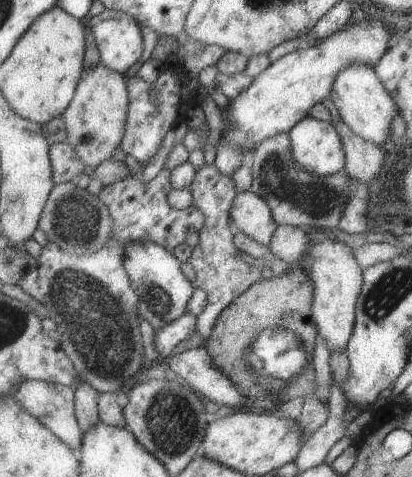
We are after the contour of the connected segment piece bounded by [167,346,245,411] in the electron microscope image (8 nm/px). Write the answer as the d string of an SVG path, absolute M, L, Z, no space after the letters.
M204 346L171 354L167 367L198 395L201 394L214 403L226 405L230 411L235 410L235 404L245 402L245 398L235 390L234 384L212 363Z

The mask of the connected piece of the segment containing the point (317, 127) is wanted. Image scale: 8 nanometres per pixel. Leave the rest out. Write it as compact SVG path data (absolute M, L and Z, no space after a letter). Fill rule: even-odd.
M303 117L288 132L290 151L297 168L319 176L343 171L344 150L330 121Z

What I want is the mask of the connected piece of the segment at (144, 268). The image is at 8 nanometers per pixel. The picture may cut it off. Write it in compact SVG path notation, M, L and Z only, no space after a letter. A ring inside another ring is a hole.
M127 241L122 252L122 265L131 288L139 294L137 299L138 316L144 318L156 332L163 325L169 324L186 310L186 304L193 287L181 273L179 261L170 249L155 243Z

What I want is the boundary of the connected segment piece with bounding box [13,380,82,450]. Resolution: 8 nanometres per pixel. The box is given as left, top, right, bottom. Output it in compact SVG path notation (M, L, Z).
M44 380L25 381L19 385L13 396L24 408L24 411L44 424L44 427L47 427L71 450L79 448L82 430L79 428L74 415L74 386L68 387L59 383L47 383Z

